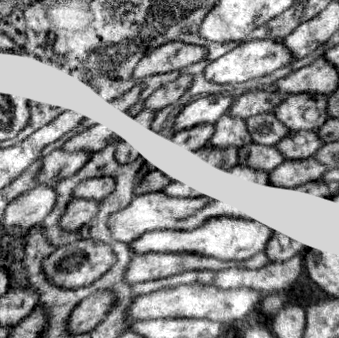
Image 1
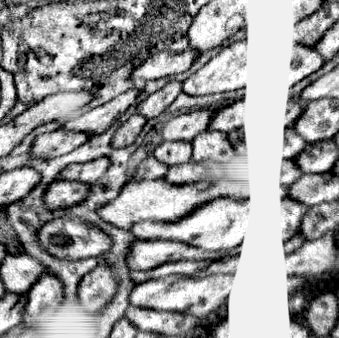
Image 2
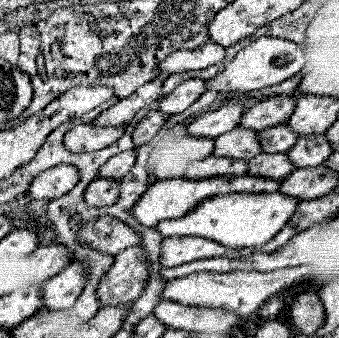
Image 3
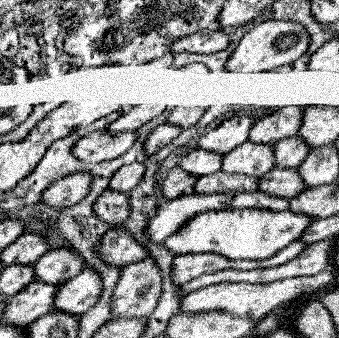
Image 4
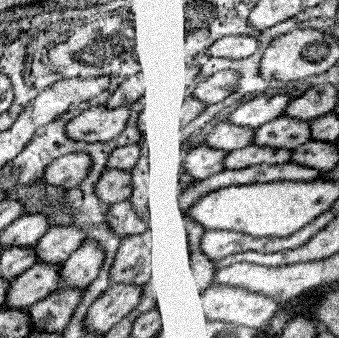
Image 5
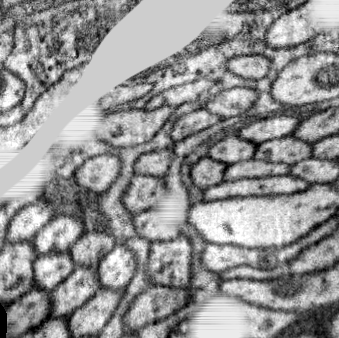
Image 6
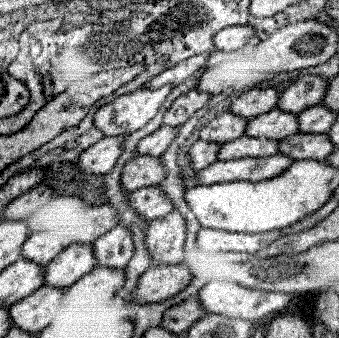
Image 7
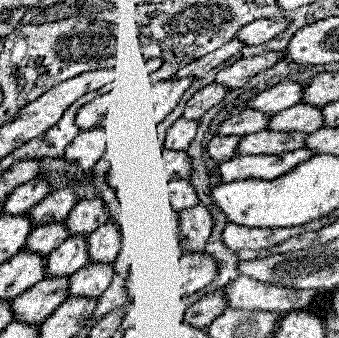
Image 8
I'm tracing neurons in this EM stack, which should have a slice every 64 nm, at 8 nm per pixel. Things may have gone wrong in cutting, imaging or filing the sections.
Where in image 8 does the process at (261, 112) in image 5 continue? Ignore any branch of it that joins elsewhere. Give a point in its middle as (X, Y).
(283, 96)

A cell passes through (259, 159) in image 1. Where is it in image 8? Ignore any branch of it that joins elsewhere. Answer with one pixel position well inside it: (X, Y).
(328, 142)

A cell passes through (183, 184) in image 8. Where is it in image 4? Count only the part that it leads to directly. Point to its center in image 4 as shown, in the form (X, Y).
(118, 248)

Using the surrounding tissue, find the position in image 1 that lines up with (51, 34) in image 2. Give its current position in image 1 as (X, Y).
(73, 19)

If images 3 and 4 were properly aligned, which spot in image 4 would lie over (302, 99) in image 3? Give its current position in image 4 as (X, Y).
(303, 114)

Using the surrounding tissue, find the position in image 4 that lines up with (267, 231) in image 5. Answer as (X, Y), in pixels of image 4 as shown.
(247, 250)

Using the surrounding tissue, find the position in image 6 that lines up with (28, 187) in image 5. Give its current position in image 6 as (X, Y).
(49, 195)

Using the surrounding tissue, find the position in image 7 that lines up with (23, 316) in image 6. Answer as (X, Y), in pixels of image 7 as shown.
(0, 294)

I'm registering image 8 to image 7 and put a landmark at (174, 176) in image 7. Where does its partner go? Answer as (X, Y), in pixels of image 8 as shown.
(190, 175)

